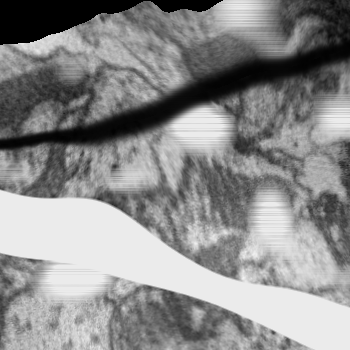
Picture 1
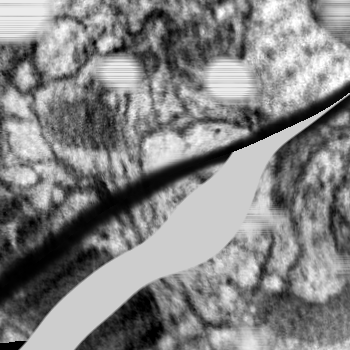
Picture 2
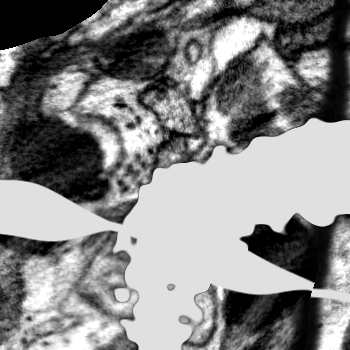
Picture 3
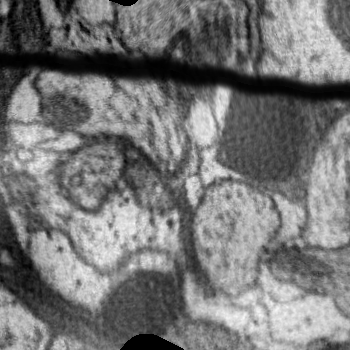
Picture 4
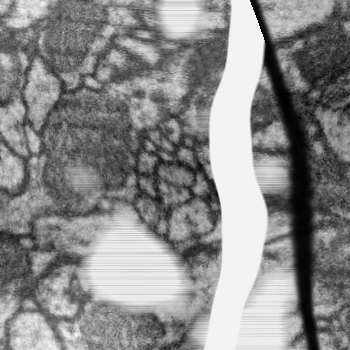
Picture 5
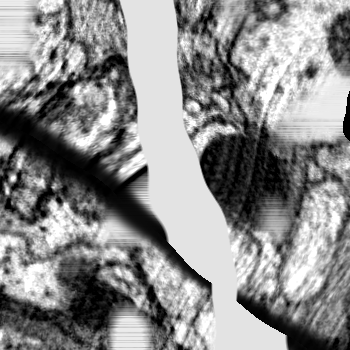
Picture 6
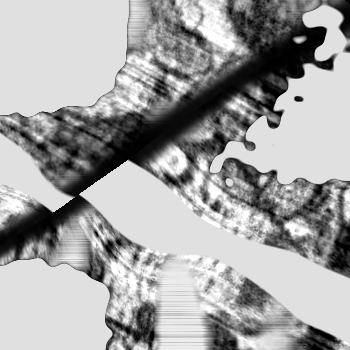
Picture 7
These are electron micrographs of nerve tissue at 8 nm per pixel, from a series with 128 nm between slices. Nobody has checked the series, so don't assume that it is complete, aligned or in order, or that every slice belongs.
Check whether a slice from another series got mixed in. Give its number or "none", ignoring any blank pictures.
5

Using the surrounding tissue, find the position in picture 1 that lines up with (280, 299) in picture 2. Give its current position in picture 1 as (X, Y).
(71, 98)

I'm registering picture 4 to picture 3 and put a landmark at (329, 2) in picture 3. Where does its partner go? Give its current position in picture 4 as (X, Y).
(12, 43)

